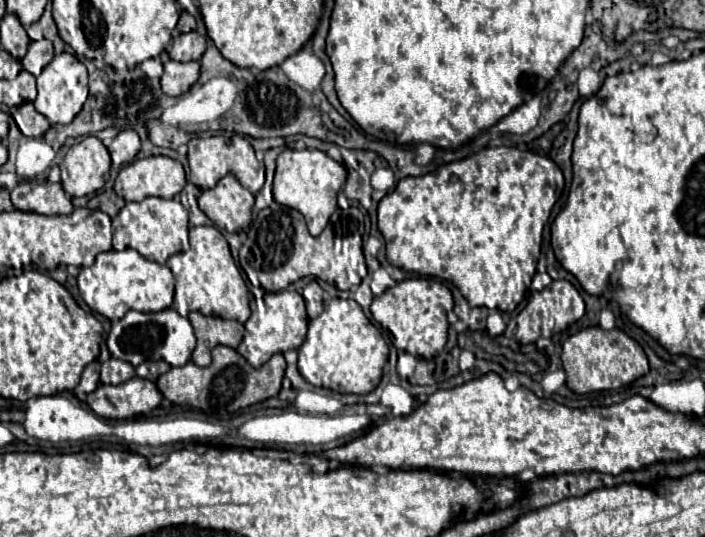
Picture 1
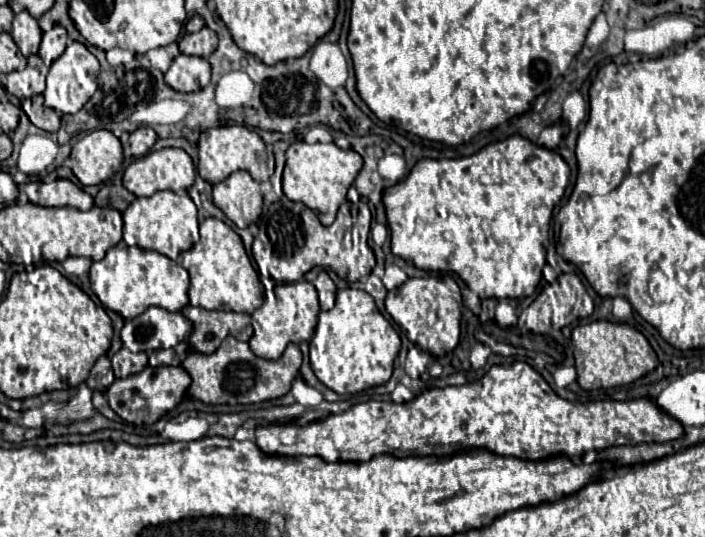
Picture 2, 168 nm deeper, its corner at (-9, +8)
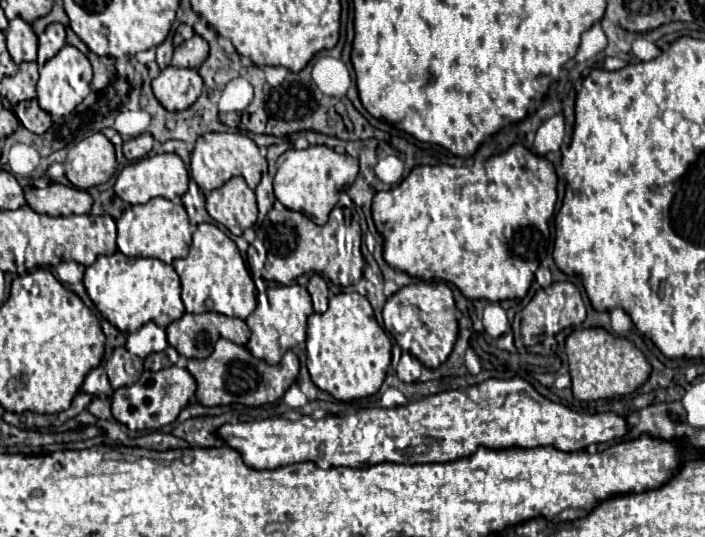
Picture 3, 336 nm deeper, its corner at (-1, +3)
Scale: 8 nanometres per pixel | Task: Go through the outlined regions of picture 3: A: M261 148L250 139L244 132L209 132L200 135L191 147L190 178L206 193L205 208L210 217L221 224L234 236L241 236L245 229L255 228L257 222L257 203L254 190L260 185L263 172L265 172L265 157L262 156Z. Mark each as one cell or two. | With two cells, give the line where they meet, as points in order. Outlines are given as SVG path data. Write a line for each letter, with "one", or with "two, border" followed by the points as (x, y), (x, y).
A: two, border (253, 190), (237, 175), (206, 193)

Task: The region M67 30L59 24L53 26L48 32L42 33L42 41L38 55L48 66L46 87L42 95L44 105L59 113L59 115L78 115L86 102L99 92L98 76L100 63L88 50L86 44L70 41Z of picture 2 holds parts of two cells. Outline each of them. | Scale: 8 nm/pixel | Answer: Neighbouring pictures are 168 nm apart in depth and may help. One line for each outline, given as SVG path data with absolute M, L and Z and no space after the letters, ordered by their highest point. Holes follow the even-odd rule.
M59 24L53 26L48 32L42 33L38 55L46 66L51 67L51 63L65 52L68 41L70 41L67 33L67 30Z
M68 41L65 52L51 63L46 76L46 87L42 95L44 105L59 113L59 115L78 115L86 102L99 92L99 60L88 50L86 44Z

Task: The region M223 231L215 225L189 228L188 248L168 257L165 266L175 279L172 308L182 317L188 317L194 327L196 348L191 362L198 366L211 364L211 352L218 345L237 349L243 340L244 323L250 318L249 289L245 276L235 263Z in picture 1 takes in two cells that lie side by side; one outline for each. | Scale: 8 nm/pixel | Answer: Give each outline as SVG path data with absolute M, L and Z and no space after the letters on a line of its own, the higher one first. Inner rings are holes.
M215 225L189 228L188 248L168 257L165 266L175 279L175 294L172 308L182 317L190 312L237 320L244 324L250 318L249 289L245 276L235 263L223 231Z
M201 312L188 314L192 327L194 327L196 348L192 351L191 362L198 366L211 364L211 352L218 345L237 349L243 340L246 327L237 320L208 316Z

